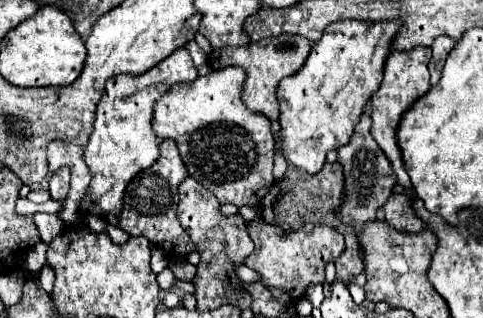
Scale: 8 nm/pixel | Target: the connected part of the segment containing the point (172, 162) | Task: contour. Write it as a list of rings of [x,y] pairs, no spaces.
[[[165,139],[159,149],[161,149],[161,157],[127,185],[123,199],[123,213],[119,215],[119,227],[129,235],[147,237],[153,245],[159,245],[161,249],[165,249],[175,257],[187,257],[195,249],[195,245],[191,237],[185,233],[185,229],[179,225],[175,215],[177,187],[187,177],[187,169],[179,157],[175,141]]]

